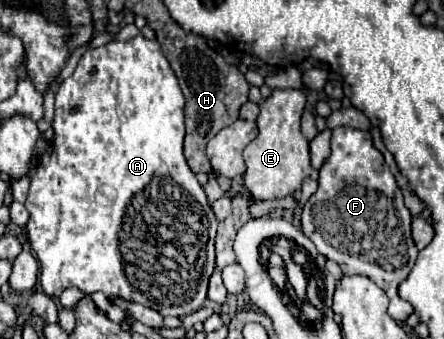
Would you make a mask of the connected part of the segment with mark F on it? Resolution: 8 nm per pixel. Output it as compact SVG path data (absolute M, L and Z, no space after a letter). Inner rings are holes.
M338 127L332 131L330 147L332 151L318 171L318 189L302 207L302 233L316 245L316 249L326 259L336 261L344 275L370 277L380 289L384 289L390 299L388 315L400 323L414 313L412 305L402 301L396 291L400 281L404 281L404 277L412 271L418 257L418 249L410 235L412 215L404 207L404 199L396 185L396 179L384 163L382 153L374 147L368 131L354 127Z

